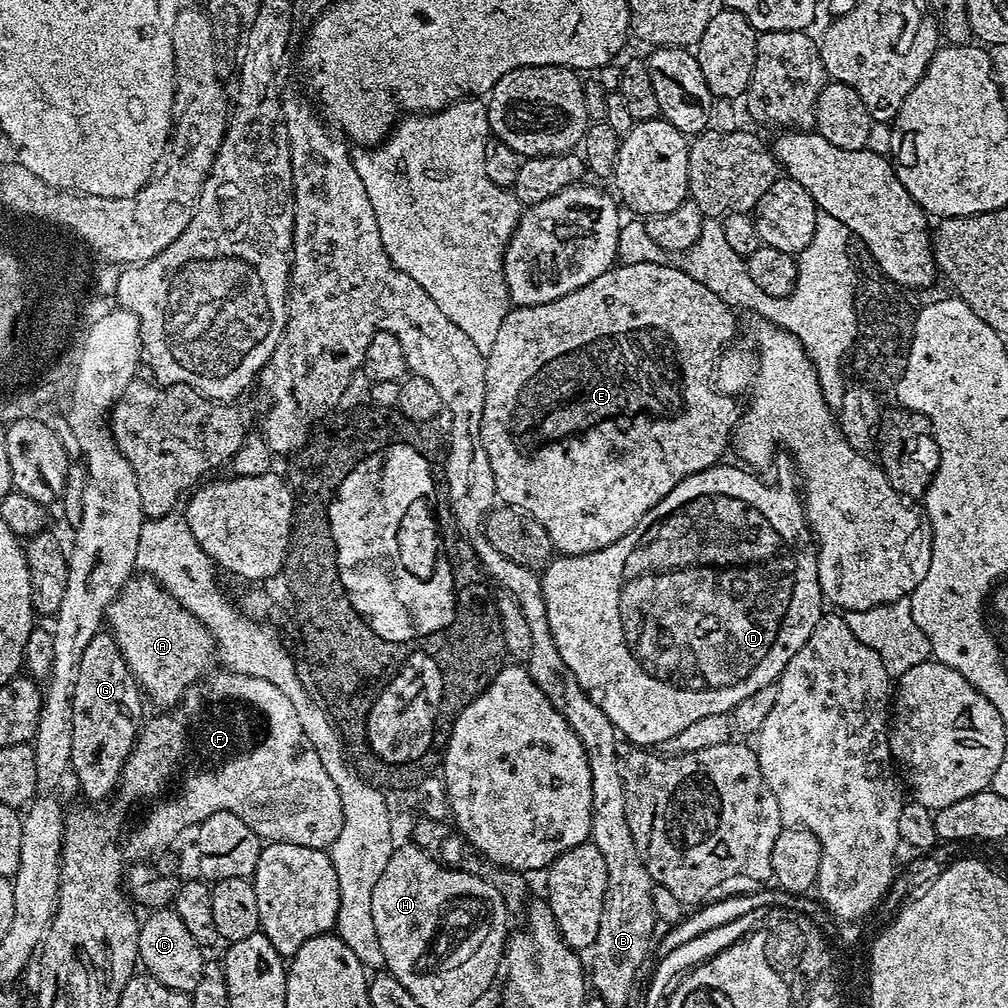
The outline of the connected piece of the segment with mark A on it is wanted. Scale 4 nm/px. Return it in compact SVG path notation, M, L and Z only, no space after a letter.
M147 574L137 575L124 585L123 592L109 605L106 620L112 623L112 636L143 695L152 696L161 709L179 704L186 689L213 667L214 641L206 626Z

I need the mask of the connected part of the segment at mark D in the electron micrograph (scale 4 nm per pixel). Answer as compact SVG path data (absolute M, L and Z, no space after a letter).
M717 462L706 470L682 478L682 482L678 482L678 486L674 486L674 490L670 490L670 494L666 494L666 498L657 502L649 512L642 514L639 522L625 536L618 538L618 542L581 556L560 554L549 560L542 569L544 577L540 576L538 580L544 599L544 619L562 662L590 702L610 718L617 733L637 746L659 746L666 738L678 734L678 730L690 726L690 722L698 722L698 718L706 718L706 714L731 713L738 702L750 698L754 690L775 685L790 658L802 650L806 638L810 638L814 626L822 619L816 558L809 545L808 548L804 545L804 539L809 539L810 533L801 499L782 488L771 488L758 477L748 476L724 463Z

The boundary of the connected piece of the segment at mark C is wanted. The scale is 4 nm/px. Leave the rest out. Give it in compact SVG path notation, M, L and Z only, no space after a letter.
M171 907L158 908L147 913L148 917L143 917L140 926L140 937L138 946L140 947L139 963L146 967L147 975L153 976L162 986L170 986L179 992L189 994L198 986L200 975L206 963L205 953L200 945L190 938L190 930L182 926L182 918Z

